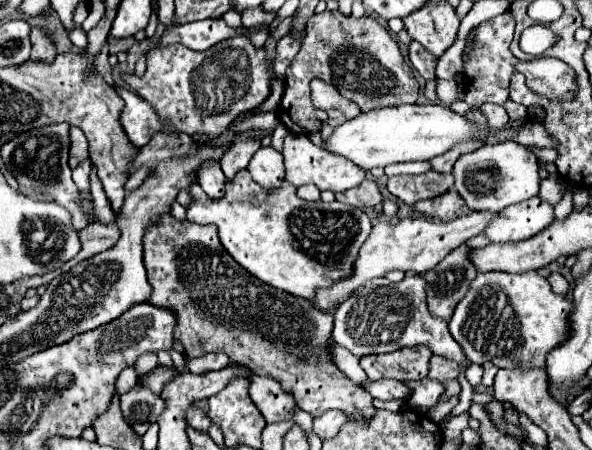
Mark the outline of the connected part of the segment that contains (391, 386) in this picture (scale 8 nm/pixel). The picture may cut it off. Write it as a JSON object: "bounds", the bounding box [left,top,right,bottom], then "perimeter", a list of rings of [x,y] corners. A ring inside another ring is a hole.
{"bounds":[362,380,412,400],"perimeter":[[[368,380],[366,384],[362,384],[364,390],[368,390],[372,394],[372,398],[378,398],[378,400],[408,400],[412,396],[412,390],[398,382],[398,380],[378,380],[378,382],[372,382]]]}

